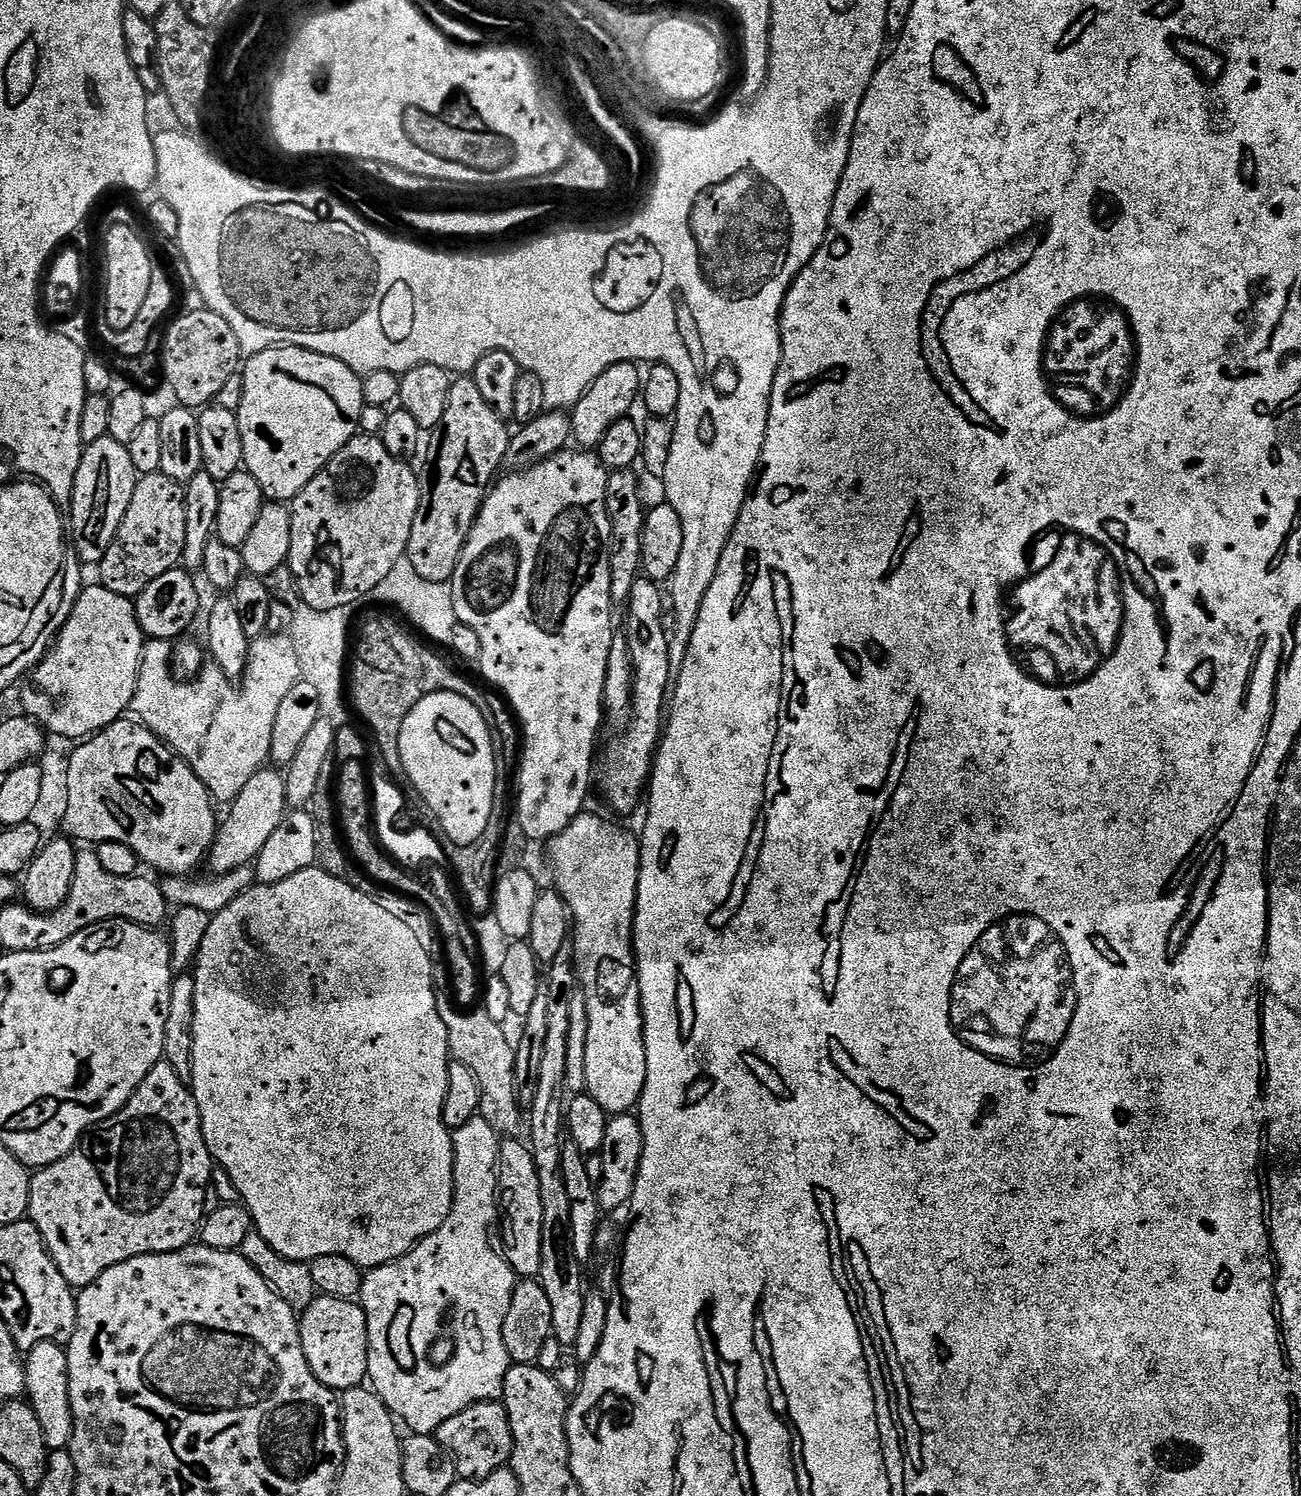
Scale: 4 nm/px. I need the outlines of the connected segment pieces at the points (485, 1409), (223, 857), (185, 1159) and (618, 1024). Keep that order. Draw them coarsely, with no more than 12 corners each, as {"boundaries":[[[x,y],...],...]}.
{"boundaries":[[[503,1403],[471,1404],[434,1433],[461,1480],[512,1458]],[[256,772],[231,801],[206,860],[251,865],[289,811],[287,779]],[[166,1062],[28,1216],[85,1288],[197,1239],[214,1161]],[[590,812],[548,842],[574,925],[587,1095],[639,1105],[640,840]]]}

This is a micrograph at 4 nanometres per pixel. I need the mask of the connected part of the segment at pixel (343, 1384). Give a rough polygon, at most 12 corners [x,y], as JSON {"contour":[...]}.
{"contour":[[317,1295],[299,1317],[310,1370],[333,1393],[368,1375],[366,1314]]}

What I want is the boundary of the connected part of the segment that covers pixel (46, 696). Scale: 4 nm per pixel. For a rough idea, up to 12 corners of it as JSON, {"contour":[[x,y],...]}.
{"contour":[[87,585],[23,711],[75,742],[131,709],[135,603]]}

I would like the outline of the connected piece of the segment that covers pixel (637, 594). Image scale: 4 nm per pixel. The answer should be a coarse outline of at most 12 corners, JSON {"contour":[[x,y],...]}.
{"contour":[[638,578],[626,635],[634,723],[604,760],[604,796],[632,812],[650,784],[670,696],[661,585]]}

